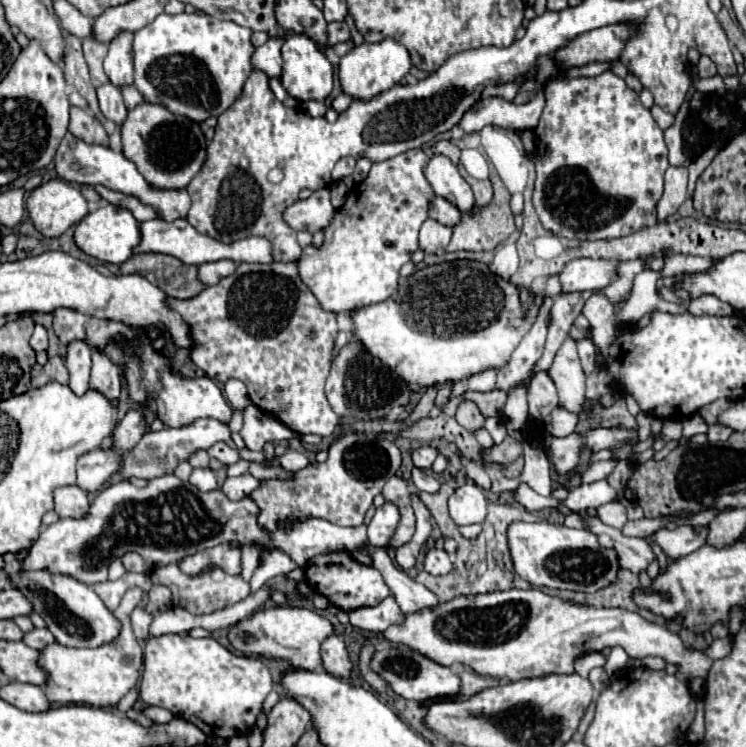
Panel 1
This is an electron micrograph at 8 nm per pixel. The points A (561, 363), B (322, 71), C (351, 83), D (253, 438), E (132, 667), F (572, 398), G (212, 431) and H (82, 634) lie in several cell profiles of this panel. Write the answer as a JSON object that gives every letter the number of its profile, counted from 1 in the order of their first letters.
{"A":1,"B":2,"C":3,"D":4,"E":5,"F":1,"G":6,"H":7}

